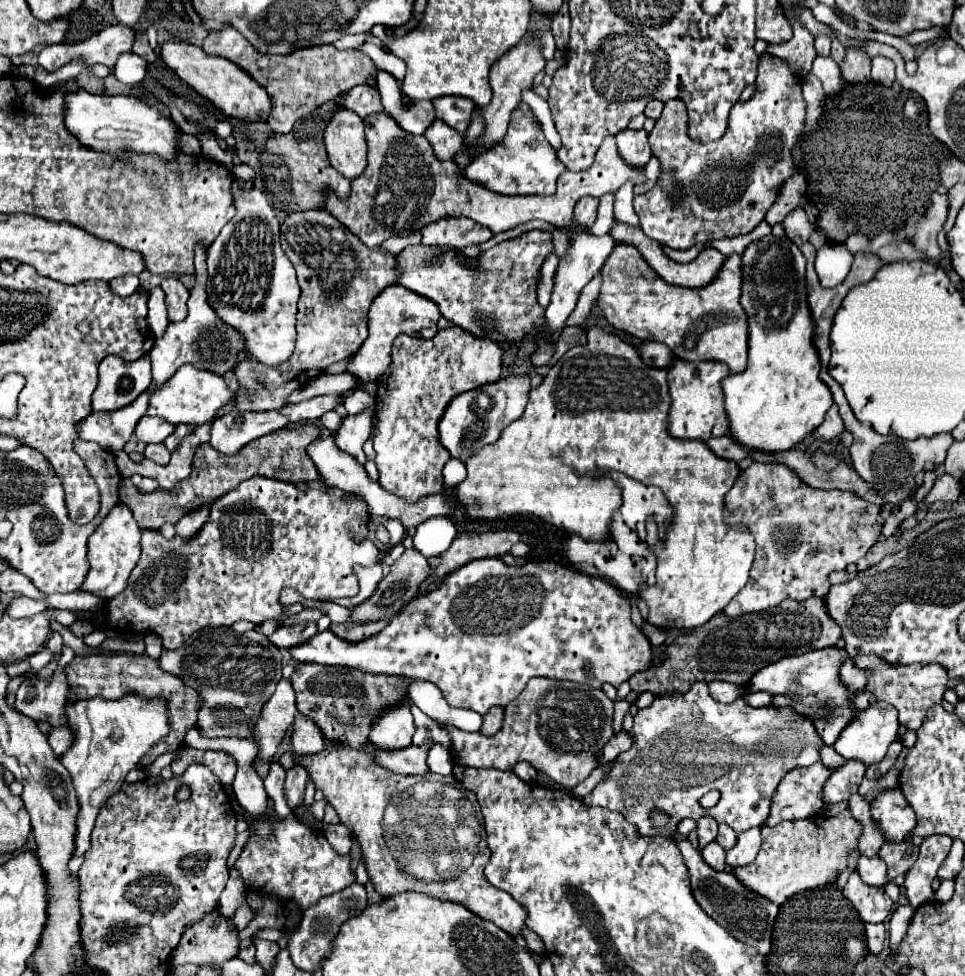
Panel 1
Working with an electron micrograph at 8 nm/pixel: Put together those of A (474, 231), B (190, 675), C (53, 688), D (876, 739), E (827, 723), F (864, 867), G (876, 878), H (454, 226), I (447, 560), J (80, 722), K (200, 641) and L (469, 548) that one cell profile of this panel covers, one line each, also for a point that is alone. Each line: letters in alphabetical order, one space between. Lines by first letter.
A H
B K
C
D
E
F G
I L
J

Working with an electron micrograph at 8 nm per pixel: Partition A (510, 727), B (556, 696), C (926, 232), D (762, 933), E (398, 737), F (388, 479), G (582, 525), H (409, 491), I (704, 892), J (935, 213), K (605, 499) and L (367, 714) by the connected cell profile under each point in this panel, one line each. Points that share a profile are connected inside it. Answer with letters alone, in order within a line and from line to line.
A B
C J
D I
E
F H
G K
L

